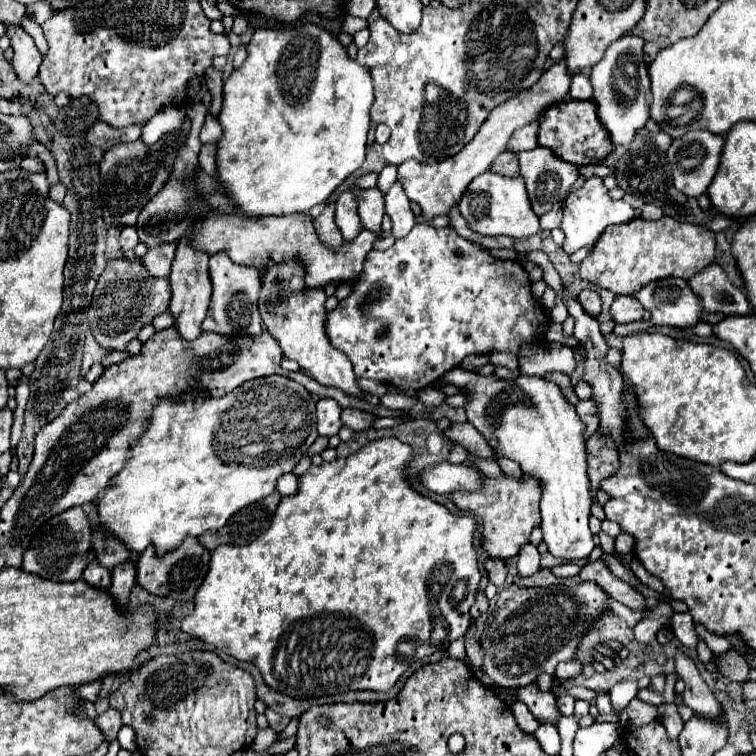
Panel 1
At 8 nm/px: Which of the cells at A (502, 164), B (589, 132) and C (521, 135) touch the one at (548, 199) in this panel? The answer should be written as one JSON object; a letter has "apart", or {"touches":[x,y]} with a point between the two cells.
{"A":{"touches":[518,164]},"B":{"touches":[558,155]},"C":{"touches":[527,150]}}

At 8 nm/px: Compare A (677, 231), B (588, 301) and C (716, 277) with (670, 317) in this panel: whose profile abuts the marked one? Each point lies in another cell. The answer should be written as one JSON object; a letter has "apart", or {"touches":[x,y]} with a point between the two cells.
{"A":{"touches":[661,279]},"B":"apart","C":{"touches":[697,294]}}

